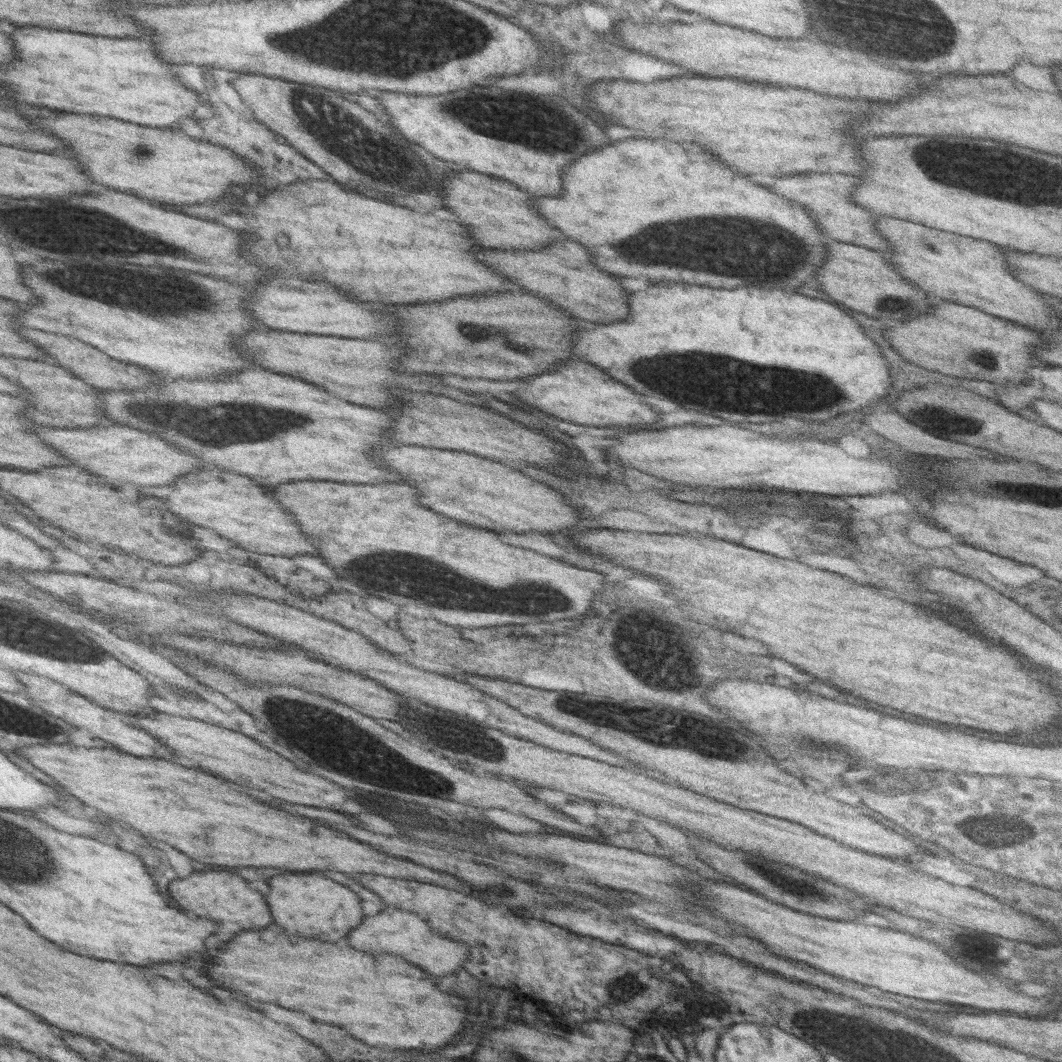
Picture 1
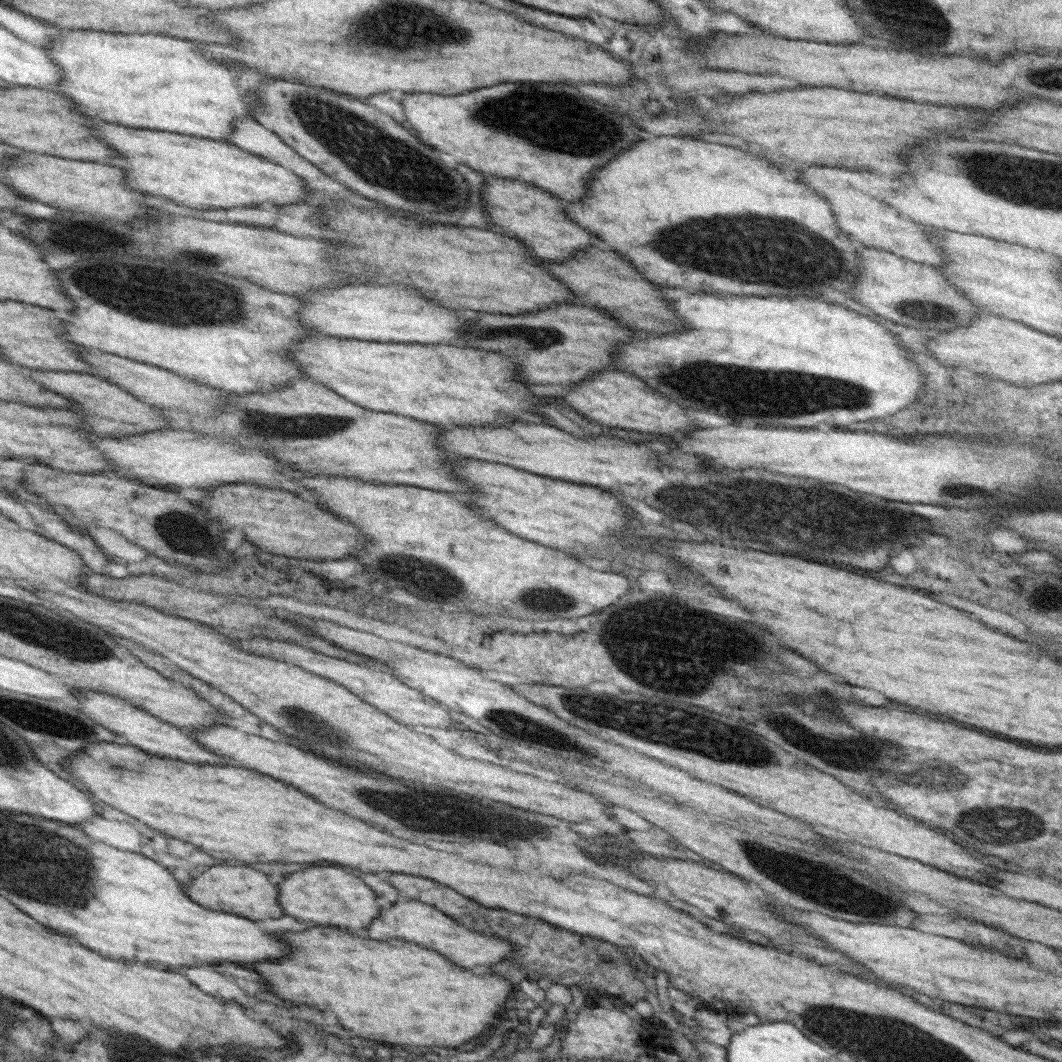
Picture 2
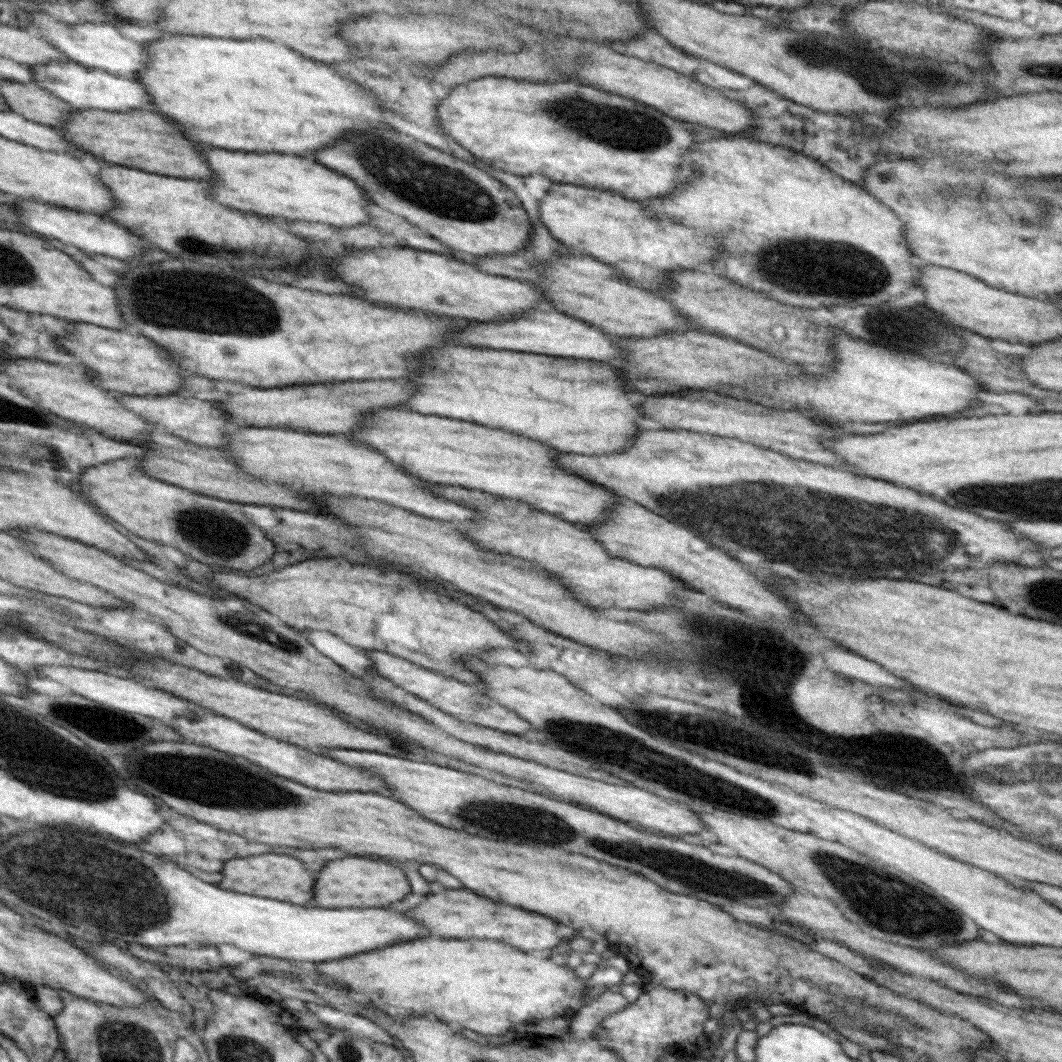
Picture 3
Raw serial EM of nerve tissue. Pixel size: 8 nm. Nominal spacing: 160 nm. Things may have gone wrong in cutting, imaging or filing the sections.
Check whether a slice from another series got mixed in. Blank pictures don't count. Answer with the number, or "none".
none

